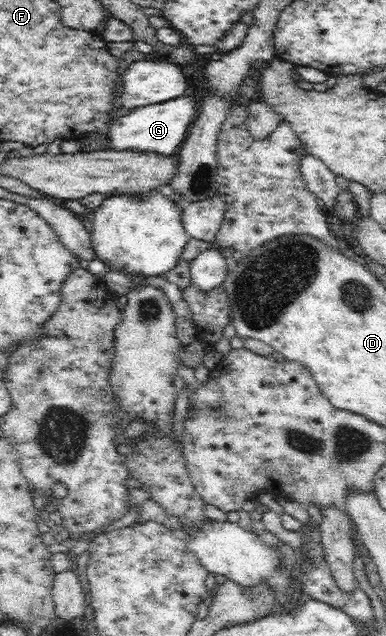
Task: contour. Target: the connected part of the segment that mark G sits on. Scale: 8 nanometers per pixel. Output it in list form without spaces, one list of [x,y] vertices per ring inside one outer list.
[[[178,96],[162,103],[148,104],[128,111],[128,114],[110,121],[110,131],[104,140],[115,150],[140,150],[164,156],[175,155],[186,139],[190,123],[196,119],[198,103],[189,96]]]

